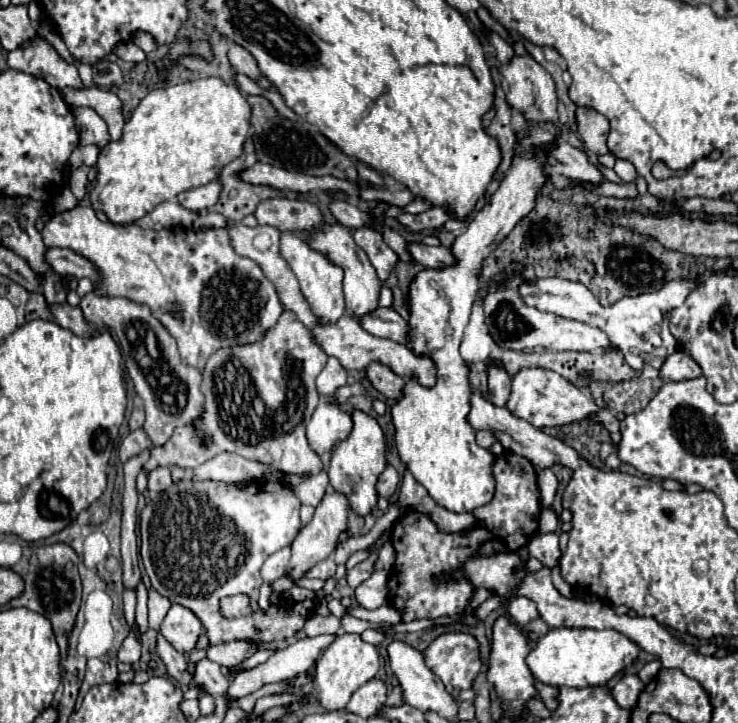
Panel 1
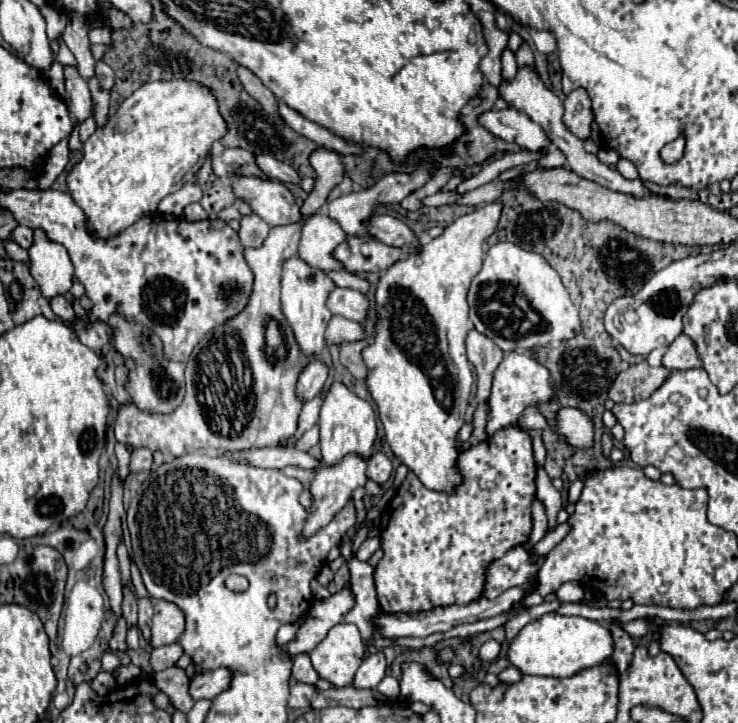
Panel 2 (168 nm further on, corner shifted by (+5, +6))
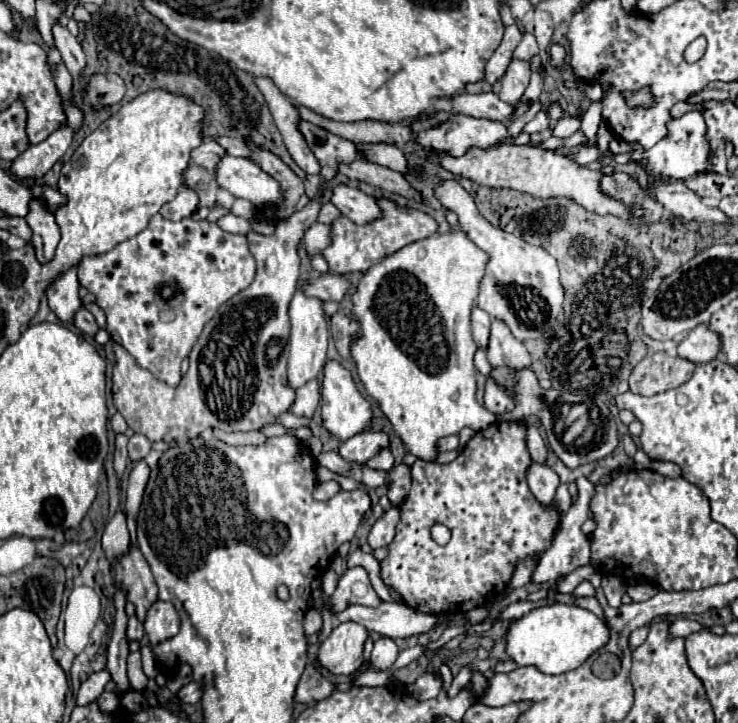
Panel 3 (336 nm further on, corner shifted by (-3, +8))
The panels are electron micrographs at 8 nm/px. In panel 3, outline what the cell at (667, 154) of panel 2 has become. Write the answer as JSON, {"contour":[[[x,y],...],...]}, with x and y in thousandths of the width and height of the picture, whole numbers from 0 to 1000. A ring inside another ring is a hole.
{"contour":[[[934,154],[928,156],[923,165],[912,165],[909,173],[907,173],[909,184],[893,195],[885,206],[879,206],[877,212],[871,212],[871,206],[866,206],[863,201],[850,201],[847,195],[839,195],[839,192],[831,192],[825,198],[825,206],[828,212],[852,212],[855,220],[866,228],[871,228],[877,234],[879,242],[885,245],[898,245],[898,248],[931,248],[931,245],[939,245],[944,239],[950,239],[961,223],[961,201],[958,201],[958,192],[955,192],[955,167],[953,167],[953,159],[947,154]]]}

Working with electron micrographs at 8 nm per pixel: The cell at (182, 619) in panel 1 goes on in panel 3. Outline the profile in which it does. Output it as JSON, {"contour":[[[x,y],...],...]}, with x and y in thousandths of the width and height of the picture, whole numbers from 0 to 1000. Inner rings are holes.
{"contour":[[[213,831],[199,845],[199,859],[194,864],[205,892],[210,895],[243,876],[243,848],[232,831]]]}

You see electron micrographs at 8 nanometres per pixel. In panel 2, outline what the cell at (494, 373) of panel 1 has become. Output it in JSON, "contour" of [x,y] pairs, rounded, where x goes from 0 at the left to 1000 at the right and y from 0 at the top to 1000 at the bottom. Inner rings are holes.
{"contour":[[[638,455],[633,463],[633,497],[646,513],[646,555],[660,555],[665,544],[668,513],[682,497],[682,485],[671,480],[660,463]]]}

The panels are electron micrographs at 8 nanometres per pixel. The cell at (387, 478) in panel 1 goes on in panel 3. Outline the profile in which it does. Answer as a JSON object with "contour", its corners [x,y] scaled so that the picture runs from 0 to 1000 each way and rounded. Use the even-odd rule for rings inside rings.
{"contour":[[[516,621],[508,632],[503,632],[503,638],[497,638],[497,646],[514,649],[514,651],[530,651],[533,643],[535,643],[535,635],[527,621]]]}

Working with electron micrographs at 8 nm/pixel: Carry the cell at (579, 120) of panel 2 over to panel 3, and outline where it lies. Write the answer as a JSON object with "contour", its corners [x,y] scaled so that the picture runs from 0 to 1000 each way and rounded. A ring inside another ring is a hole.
{"contour":[[[787,154],[782,159],[763,162],[763,167],[757,167],[757,173],[749,178],[749,187],[755,187],[755,189],[774,189],[779,181],[785,181],[787,162],[790,162]]]}

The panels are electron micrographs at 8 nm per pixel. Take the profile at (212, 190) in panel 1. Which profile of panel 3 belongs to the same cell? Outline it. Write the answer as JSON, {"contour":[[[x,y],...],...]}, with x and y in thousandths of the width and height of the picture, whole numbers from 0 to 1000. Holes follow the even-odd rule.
{"contour":[[[251,259],[251,261],[245,261],[240,267],[240,272],[234,278],[229,278],[226,284],[221,284],[215,295],[221,300],[232,303],[232,306],[243,306],[248,300],[256,300],[267,289],[267,284],[270,284],[270,270],[262,261]]]}

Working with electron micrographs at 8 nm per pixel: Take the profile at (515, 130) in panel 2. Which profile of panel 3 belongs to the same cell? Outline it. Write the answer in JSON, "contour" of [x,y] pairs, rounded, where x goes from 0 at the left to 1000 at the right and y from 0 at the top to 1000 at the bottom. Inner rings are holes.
{"contour":[[[668,126],[665,129],[649,129],[649,131],[636,131],[636,129],[622,129],[608,137],[611,148],[617,156],[627,156],[644,165],[663,165],[663,167],[679,167],[684,170],[687,165],[695,162],[698,148],[679,140]]]}

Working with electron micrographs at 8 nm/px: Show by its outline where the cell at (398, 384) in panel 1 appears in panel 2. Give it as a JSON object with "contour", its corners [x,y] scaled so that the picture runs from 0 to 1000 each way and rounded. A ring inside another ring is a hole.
{"contour":[[[489,469],[489,472],[465,472],[459,477],[459,499],[462,505],[467,505],[478,521],[484,524],[495,524],[497,521],[497,510],[492,505],[492,497],[489,497],[489,485],[500,477],[500,469]]]}

